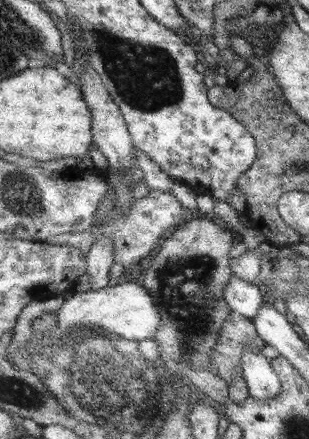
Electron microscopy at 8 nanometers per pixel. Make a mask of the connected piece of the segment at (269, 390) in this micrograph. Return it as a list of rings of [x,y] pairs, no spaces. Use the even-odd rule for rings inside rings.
[[[246,346],[242,355],[242,371],[249,393],[256,400],[276,398],[282,391],[282,381],[271,365],[271,359],[264,357],[260,350]]]

